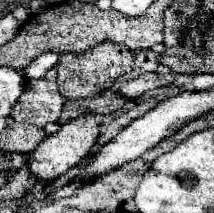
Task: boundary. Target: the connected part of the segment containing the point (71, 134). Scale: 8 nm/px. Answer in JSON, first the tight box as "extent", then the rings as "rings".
{"extent":[27,113,99,181],"rings":[[[83,113],[77,119],[69,119],[65,125],[61,125],[61,129],[57,133],[49,135],[43,143],[39,143],[29,153],[27,167],[33,175],[37,175],[39,181],[53,181],[59,175],[67,173],[77,163],[81,163],[91,153],[97,139],[99,139],[99,121],[97,121],[97,117],[93,113]]]}

